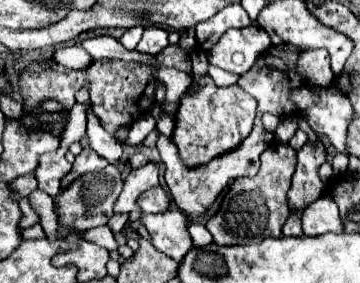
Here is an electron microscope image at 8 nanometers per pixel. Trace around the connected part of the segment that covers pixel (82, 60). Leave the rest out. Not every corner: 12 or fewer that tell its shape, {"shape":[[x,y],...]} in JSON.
{"shape":[[66,46],[60,60],[72,70],[86,70],[92,56],[80,46]]}

